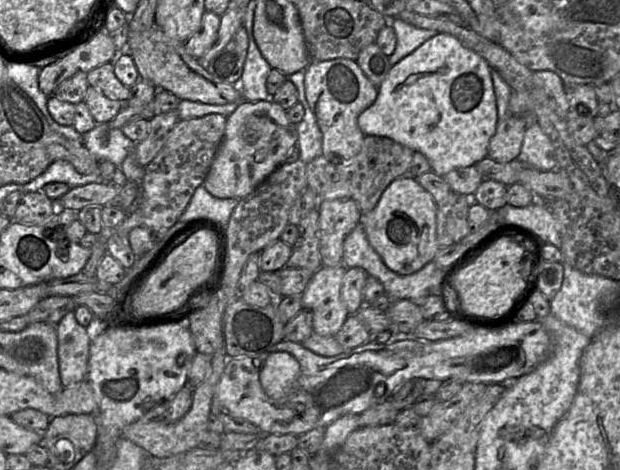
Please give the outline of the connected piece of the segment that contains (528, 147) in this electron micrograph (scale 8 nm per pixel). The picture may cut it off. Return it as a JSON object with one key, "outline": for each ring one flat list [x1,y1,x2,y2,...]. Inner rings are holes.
{"outline":[[529,121,517,160,540,171,556,170,553,143,535,121]]}

